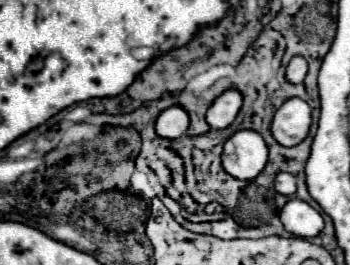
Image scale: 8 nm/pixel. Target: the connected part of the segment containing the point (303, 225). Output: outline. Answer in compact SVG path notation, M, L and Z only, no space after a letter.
M298 198L286 202L286 206L280 212L280 220L292 236L300 238L312 238L324 230L322 214L316 208L312 208L308 202Z

